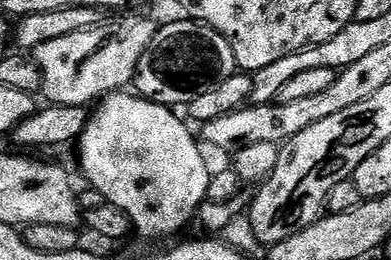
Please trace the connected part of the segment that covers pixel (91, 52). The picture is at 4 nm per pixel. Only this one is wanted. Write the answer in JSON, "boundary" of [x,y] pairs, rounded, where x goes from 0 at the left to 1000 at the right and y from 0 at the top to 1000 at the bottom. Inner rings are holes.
{"boundary":[[[384,69],[269,85],[123,154],[123,169],[102,169],[102,185],[84,192],[82,219],[107,281],[105,373],[120,377],[120,396],[228,412],[274,362],[320,350],[340,319],[358,215],[368,215],[368,185],[389,169],[399,85]]]}

